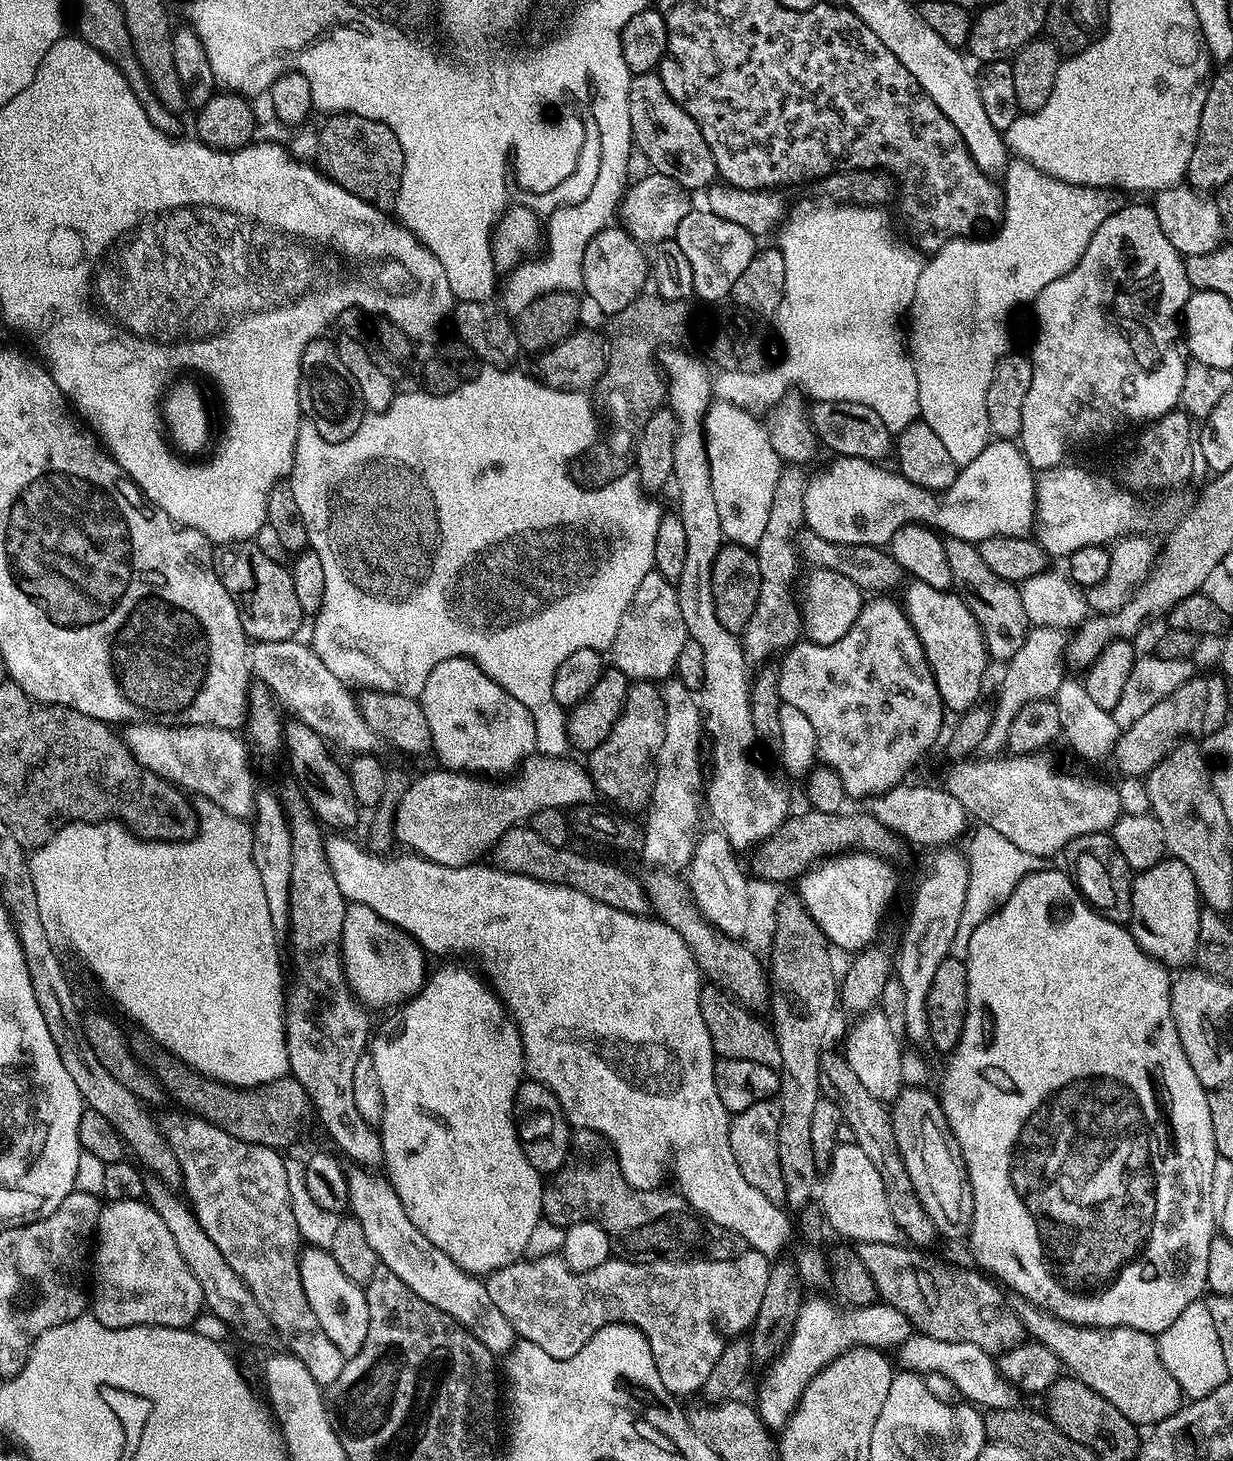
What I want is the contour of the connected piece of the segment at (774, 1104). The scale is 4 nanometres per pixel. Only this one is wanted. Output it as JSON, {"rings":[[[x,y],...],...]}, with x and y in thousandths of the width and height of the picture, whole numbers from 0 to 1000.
{"rings":[[[632,752],[619,753],[608,760],[602,760],[593,765],[590,771],[592,787],[595,787],[595,795],[599,795],[599,801],[602,801],[602,806],[608,809],[624,823],[635,825],[637,822],[637,809],[634,806],[633,787],[631,786],[631,775],[634,768],[634,760]]]}

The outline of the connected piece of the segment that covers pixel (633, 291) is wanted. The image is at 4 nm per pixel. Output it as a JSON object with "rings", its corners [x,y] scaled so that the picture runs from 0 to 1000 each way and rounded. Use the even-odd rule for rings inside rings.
{"rings":[[[505,155],[488,157],[479,164],[472,177],[473,202],[477,202],[492,215],[510,211],[527,194],[527,175],[519,170],[521,170],[520,165],[515,164]]]}

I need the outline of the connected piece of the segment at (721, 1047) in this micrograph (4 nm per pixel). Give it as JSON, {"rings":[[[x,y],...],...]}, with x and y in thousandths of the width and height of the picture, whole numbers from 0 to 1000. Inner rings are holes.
{"rings":[[[574,672],[568,677],[568,691],[569,700],[573,700],[573,705],[576,705],[576,713],[582,723],[605,724],[605,727],[618,727],[618,730],[633,732],[636,729],[631,713],[627,704],[616,698],[612,692],[603,689],[586,676]]]}

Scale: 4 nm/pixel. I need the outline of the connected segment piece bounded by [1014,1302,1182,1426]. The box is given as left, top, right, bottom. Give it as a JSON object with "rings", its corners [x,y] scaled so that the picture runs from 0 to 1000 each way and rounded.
{"rings":[[[827,891],[825,893],[822,897],[831,910],[840,914],[838,914],[839,918],[848,920],[861,934],[873,944],[884,949],[884,951],[894,954],[895,958],[907,962],[907,965],[910,965],[918,975],[938,976],[957,966],[957,949],[942,932],[940,919],[932,912],[919,909],[881,909],[875,906],[865,906],[839,893]]]}

